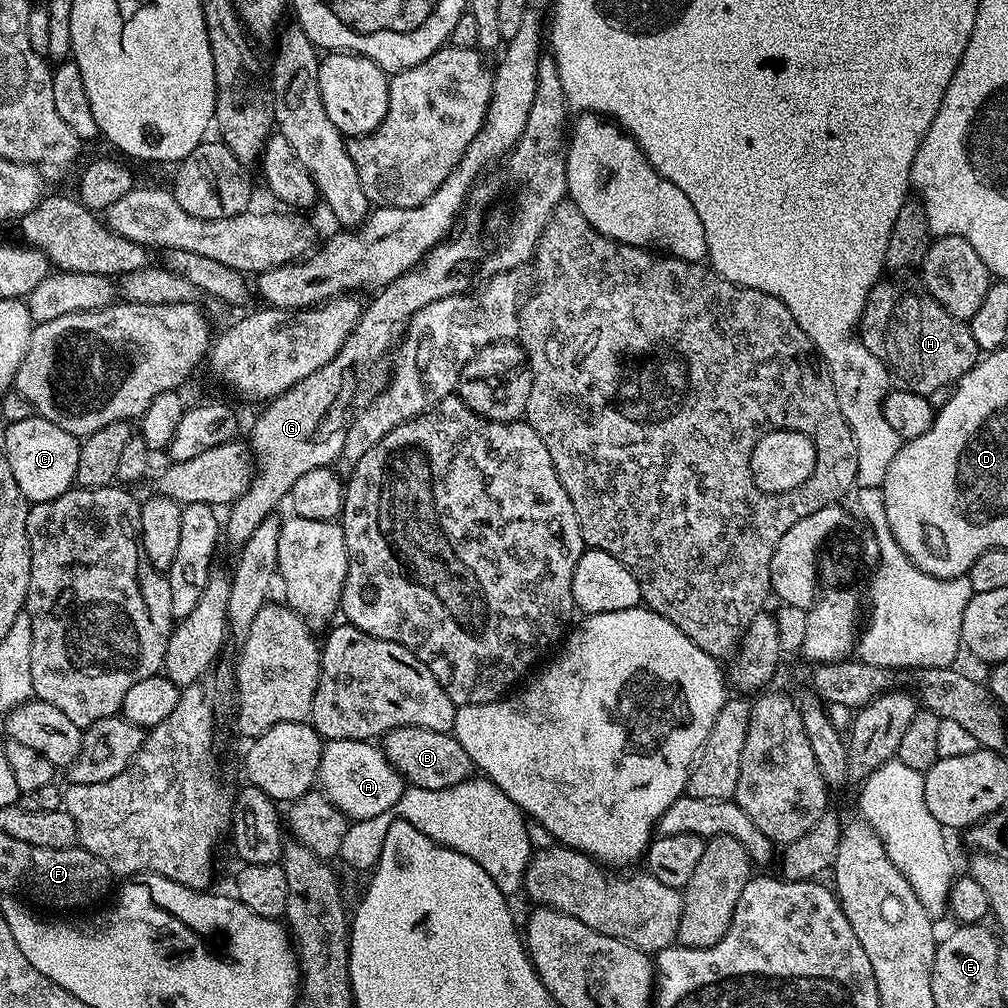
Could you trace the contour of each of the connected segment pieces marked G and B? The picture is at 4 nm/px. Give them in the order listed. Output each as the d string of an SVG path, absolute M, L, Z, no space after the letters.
M551 54L541 55L538 62L538 84L534 90L534 104L530 106L530 114L526 118L526 128L518 138L515 146L491 170L485 171L480 179L472 185L471 192L464 205L458 227L447 240L435 244L420 261L418 267L390 282L375 293L376 296L360 313L358 326L346 338L342 350L322 366L322 370L314 370L310 378L302 378L290 390L267 401L260 412L260 417L252 424L252 440L250 451L254 457L254 471L248 488L227 509L228 520L223 521L222 532L233 546L239 546L262 526L267 516L277 511L280 499L287 497L292 491L294 482L302 478L309 470L327 468L341 459L344 450L344 429L349 419L348 407L352 404L352 396L348 393L348 384L360 380L372 368L375 360L380 360L388 351L397 347L404 335L410 318L422 310L430 302L438 302L447 296L462 296L479 289L498 274L520 270L524 263L531 261L536 254L536 243L542 238L542 230L546 230L546 222L550 222L552 212L558 205L565 203L568 195L566 182L566 129L570 124L568 99L562 90L562 78L556 69L556 58Z
M398 726L385 733L382 737L382 747L384 756L392 763L392 767L398 769L405 781L414 788L446 790L454 784L460 784L462 781L469 779L474 772L470 754L466 754L466 750L462 750L462 742L458 742L452 732L426 730L422 726Z

